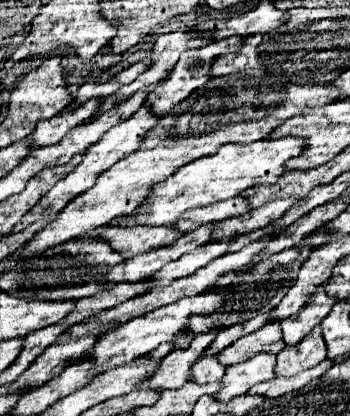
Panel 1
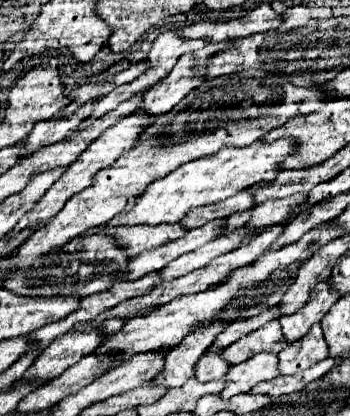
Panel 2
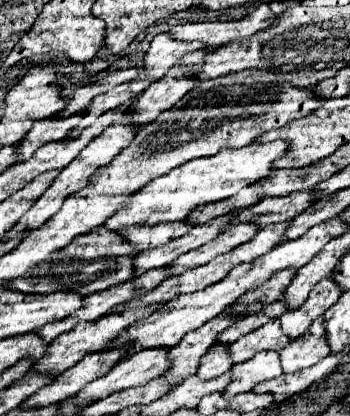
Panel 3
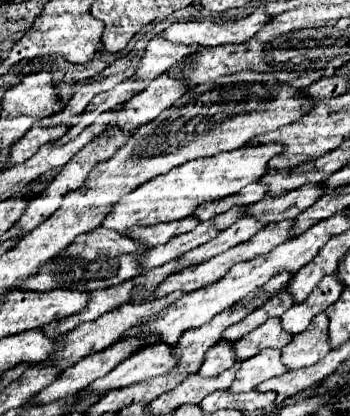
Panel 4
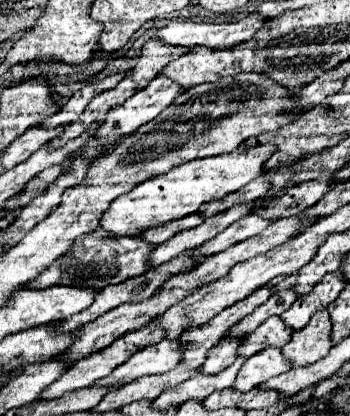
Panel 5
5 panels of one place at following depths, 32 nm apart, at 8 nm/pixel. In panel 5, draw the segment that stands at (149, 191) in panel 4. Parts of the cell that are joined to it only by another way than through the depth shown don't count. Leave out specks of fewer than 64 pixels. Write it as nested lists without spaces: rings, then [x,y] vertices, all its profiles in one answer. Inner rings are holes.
[[[262,144],[252,148],[238,148],[236,152],[228,152],[204,160],[190,160],[188,164],[176,166],[172,168],[172,172],[146,180],[144,184],[138,184],[132,192],[120,196],[120,200],[114,200],[108,212],[104,212],[100,228],[110,230],[116,236],[134,236],[138,230],[146,230],[194,214],[204,202],[220,200],[226,194],[238,192],[250,180],[260,176],[264,172],[264,162],[276,150],[278,146],[274,144]]]

